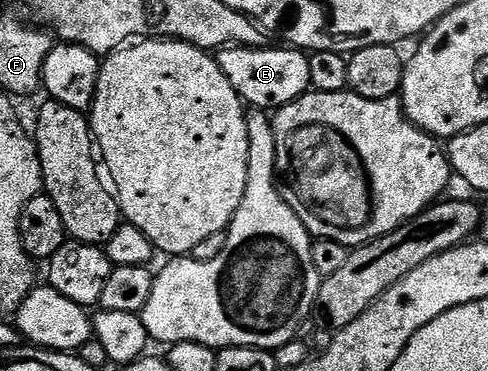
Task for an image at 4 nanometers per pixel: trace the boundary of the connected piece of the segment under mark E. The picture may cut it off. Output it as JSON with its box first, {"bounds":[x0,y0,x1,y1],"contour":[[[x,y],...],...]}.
{"bounds":[214,46,311,110],"contour":[[[291,46],[280,48],[221,48],[215,53],[214,59],[222,74],[234,86],[245,105],[252,108],[275,110],[294,102],[311,89],[310,62],[303,51]]]}

